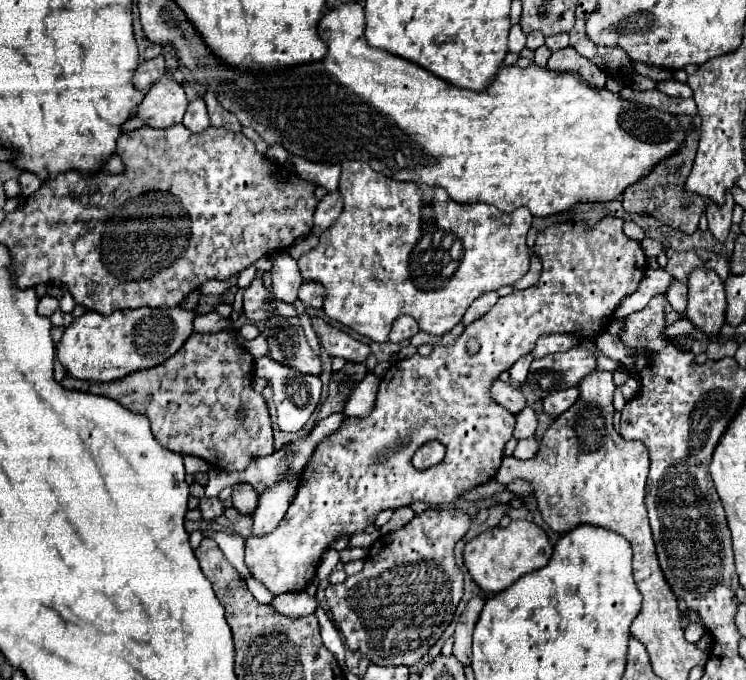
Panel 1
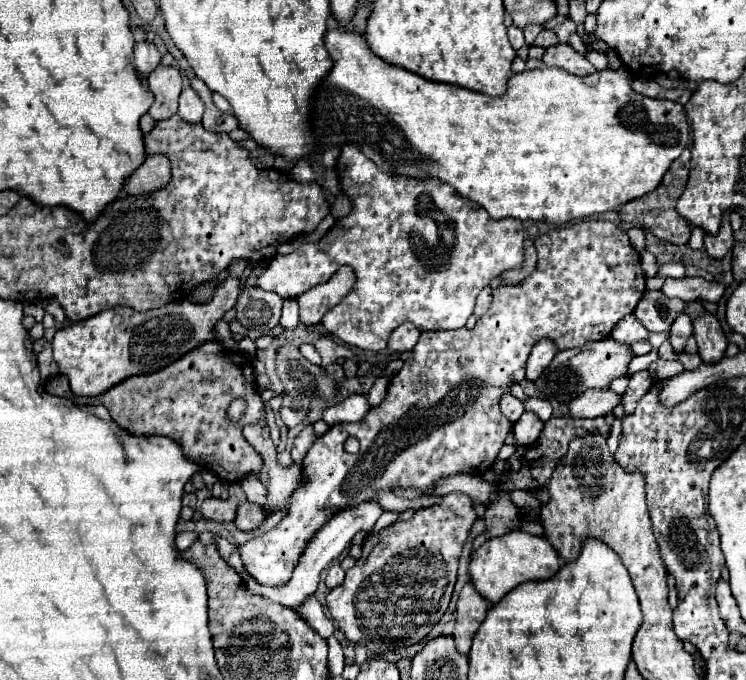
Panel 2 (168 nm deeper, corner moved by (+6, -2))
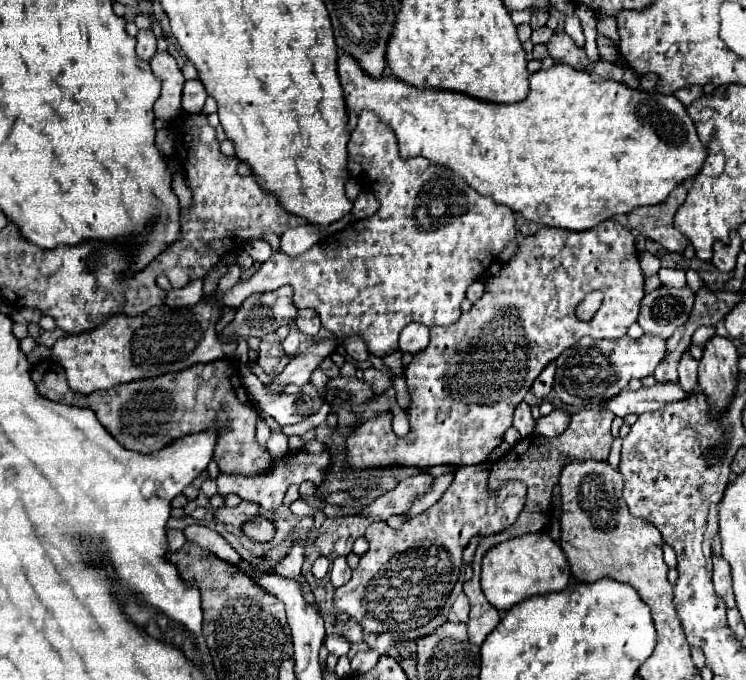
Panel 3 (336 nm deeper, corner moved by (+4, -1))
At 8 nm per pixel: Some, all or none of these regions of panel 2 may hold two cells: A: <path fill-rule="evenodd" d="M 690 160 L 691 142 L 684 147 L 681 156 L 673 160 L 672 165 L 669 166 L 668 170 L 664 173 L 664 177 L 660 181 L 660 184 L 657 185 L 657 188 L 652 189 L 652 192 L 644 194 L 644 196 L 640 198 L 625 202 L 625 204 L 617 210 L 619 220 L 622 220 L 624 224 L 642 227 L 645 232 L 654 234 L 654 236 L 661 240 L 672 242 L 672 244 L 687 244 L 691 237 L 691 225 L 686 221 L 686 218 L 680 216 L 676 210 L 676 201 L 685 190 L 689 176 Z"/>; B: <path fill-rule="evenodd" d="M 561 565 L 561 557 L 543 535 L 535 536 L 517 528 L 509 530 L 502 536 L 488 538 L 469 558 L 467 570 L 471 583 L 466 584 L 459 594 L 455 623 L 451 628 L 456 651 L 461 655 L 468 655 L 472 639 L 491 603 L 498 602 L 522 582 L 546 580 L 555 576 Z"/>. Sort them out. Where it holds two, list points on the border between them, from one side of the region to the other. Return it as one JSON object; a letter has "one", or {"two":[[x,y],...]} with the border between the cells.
{"A":"one","B":{"two":[[470,583],[479,593],[490,603]]}}

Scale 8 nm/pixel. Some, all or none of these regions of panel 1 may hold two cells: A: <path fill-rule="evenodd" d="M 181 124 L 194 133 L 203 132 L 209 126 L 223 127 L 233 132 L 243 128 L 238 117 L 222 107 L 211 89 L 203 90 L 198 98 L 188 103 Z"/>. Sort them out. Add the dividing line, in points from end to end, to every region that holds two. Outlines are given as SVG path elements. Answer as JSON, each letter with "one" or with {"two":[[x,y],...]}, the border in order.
{"A":{"two":[[201,94],[206,110],[210,125]]}}

